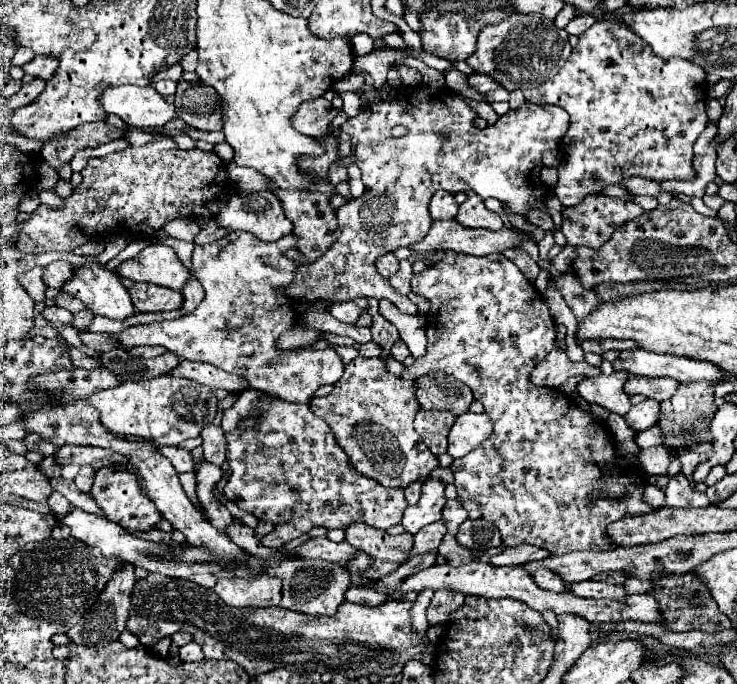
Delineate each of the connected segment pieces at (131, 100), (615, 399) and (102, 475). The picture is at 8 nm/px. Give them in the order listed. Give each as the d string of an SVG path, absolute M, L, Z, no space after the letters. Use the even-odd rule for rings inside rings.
M106 86L98 102L106 112L120 116L130 128L162 128L176 116L174 106L152 86Z
M620 370L620 372L612 372L610 376L602 374L598 378L586 378L578 384L580 396L586 402L600 404L610 412L618 412L621 416L625 416L632 408L630 396L624 392L624 384L628 376L630 374L626 370Z
M106 466L96 470L94 474L94 484L92 484L92 500L100 506L102 514L106 516L106 520L116 522L128 530L152 530L164 516L158 512L158 508L154 506L154 502L150 502L144 494L140 494L140 484L136 480L136 476L130 476L130 472L120 470L116 472L116 466Z

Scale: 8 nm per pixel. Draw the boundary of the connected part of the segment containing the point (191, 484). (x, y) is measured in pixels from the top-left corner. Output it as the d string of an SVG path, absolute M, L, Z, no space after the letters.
M184 472L184 474L180 474L180 484L182 484L186 496L190 498L190 502L192 502L192 504L198 508L198 512L204 516L204 512L202 512L200 506L196 504L196 502L198 502L198 498L196 498L196 474L194 474L194 472Z

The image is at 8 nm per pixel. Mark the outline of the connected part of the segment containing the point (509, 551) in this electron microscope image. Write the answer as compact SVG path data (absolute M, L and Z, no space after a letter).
M516 546L516 548L506 548L502 554L494 556L490 562L496 566L520 566L526 564L530 560L538 560L538 558L548 558L552 552L546 552L542 548L536 546Z

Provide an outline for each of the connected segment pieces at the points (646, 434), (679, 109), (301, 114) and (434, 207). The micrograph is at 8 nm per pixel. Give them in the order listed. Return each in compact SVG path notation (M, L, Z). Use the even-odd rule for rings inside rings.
M652 426L652 428L648 428L648 430L644 430L644 432L640 432L636 436L636 444L640 448L658 446L658 444L664 444L664 440L666 440L666 434L664 434L664 430L660 426Z
M594 22L582 36L560 72L534 90L524 92L526 102L558 104L570 114L570 128L562 140L562 162L554 194L562 206L574 206L586 194L600 192L608 184L618 184L630 176L648 180L694 180L692 146L708 126L706 72L682 58L660 60L642 38L624 22Z
M324 98L318 100L306 100L300 104L296 114L292 114L290 122L294 130L306 136L322 136L328 134L328 122L338 114L338 110L332 108L332 104Z
M436 192L430 200L430 218L432 220L452 220L458 212L458 204L454 194L450 192Z

